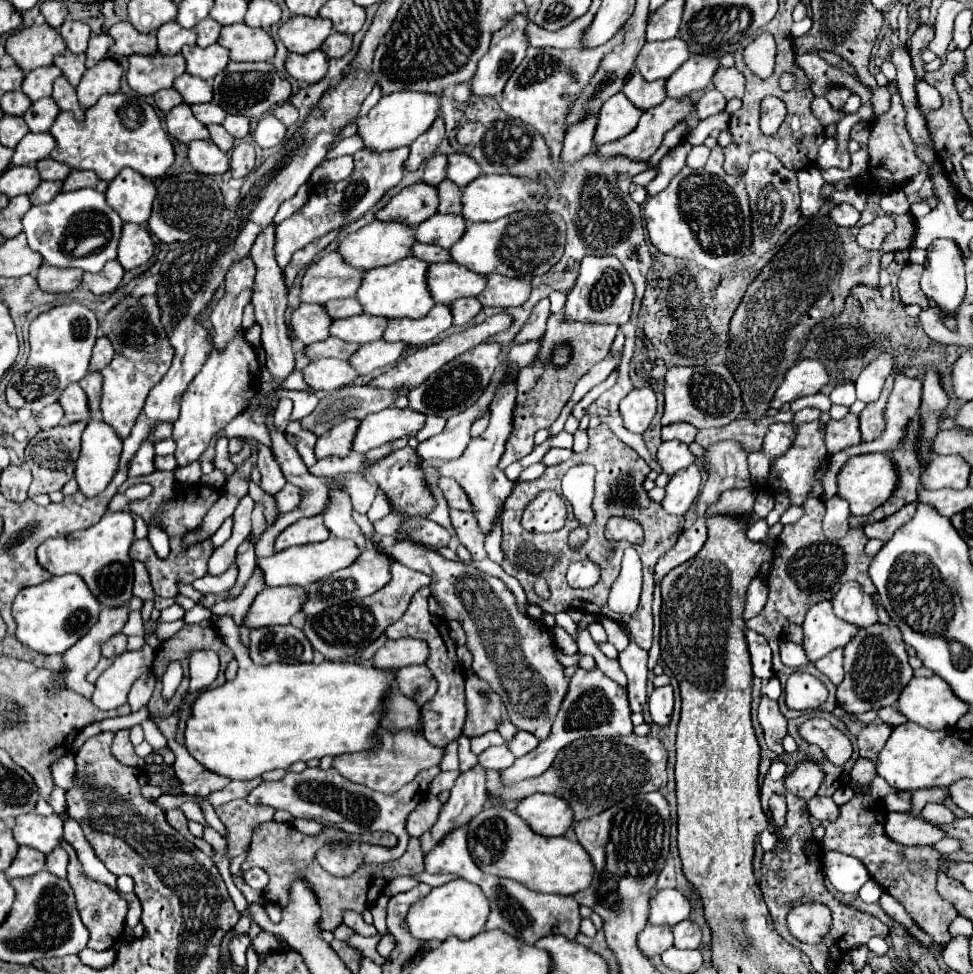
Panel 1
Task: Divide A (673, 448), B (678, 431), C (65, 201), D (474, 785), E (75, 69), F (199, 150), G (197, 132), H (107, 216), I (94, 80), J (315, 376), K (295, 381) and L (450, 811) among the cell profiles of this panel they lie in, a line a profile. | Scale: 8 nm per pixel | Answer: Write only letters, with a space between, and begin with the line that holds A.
A
B
C H
D L
E
F
G
I
J
K

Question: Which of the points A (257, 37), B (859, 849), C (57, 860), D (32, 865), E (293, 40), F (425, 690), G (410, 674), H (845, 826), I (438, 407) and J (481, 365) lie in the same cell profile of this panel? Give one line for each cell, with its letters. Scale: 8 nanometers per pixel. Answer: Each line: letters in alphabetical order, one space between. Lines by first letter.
A
B H
C
D
E
F G
I J

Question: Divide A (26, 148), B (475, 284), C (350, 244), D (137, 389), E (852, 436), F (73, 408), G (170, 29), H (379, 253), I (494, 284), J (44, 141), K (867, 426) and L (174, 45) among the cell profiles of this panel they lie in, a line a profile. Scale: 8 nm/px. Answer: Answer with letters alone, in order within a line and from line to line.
A J
B
C H
D
E
F
G L
I
K

